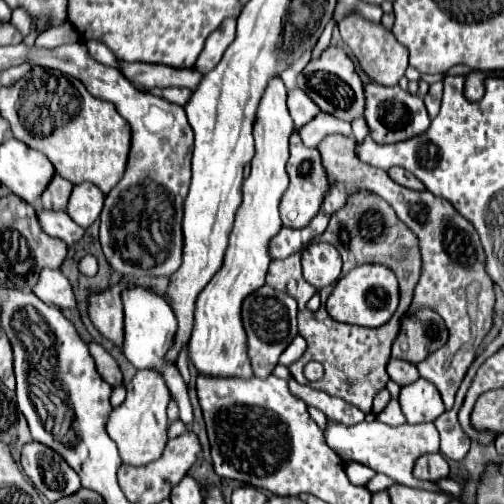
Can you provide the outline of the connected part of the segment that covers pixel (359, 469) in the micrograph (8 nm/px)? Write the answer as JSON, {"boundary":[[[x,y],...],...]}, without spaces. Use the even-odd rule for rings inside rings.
{"boundary":[[[347,463],[345,465],[345,471],[349,475],[349,481],[355,483],[355,485],[367,485],[371,477],[375,477],[375,471],[367,469],[365,465],[361,463]]]}

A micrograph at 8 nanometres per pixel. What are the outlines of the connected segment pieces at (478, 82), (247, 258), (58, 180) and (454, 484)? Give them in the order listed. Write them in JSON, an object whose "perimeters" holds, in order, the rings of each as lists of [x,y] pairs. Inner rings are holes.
{"perimeters":[[[[471,73],[471,75],[467,75],[467,87],[465,87],[465,95],[469,97],[469,99],[477,99],[479,95],[483,95],[483,79],[485,79],[487,75],[483,75],[483,73]]],[[[273,77],[257,107],[253,123],[255,157],[251,159],[251,173],[243,181],[243,201],[235,213],[235,223],[229,233],[229,245],[223,257],[223,267],[213,275],[213,279],[207,283],[207,287],[199,293],[195,301],[193,331],[189,339],[189,359],[203,375],[253,375],[247,359],[247,343],[241,323],[241,303],[251,291],[259,289],[259,285],[265,283],[265,273],[271,263],[267,243],[281,229],[279,199],[289,185],[285,163],[289,155],[289,137],[295,129],[285,99],[287,91],[281,77]]],[[[59,173],[53,175],[53,179],[49,181],[47,189],[41,195],[41,205],[49,207],[49,209],[65,209],[67,203],[67,195],[71,193],[71,183],[67,183],[67,179],[63,179]]],[[[445,477],[445,479],[439,479],[439,481],[435,481],[435,483],[437,483],[437,487],[439,487],[439,489],[449,491],[451,495],[455,495],[455,497],[459,497],[459,499],[461,499],[461,495],[463,495],[463,485],[461,485],[457,479]]]]}

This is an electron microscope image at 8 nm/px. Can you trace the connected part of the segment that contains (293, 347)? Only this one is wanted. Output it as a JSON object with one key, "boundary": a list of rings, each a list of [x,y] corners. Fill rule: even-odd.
{"boundary":[[[297,335],[297,337],[287,345],[287,349],[281,353],[279,363],[281,363],[281,365],[291,365],[291,363],[303,353],[303,349],[305,349],[305,343],[303,343],[301,335]]]}

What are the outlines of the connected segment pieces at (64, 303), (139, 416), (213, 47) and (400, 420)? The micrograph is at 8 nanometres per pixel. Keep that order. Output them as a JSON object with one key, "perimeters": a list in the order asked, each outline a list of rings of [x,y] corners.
{"perimeters":[[[[41,269],[33,293],[47,305],[59,309],[75,307],[75,295],[67,277],[57,269]]],[[[139,371],[133,381],[127,385],[127,397],[125,401],[115,407],[107,421],[107,433],[117,443],[121,461],[125,465],[143,467],[159,459],[163,453],[163,447],[167,443],[167,405],[171,397],[167,393],[167,387],[155,371]]],[[[225,19],[225,23],[221,23],[221,27],[217,31],[211,33],[211,37],[207,37],[205,49],[199,55],[195,69],[197,71],[211,71],[215,69],[215,65],[221,61],[223,53],[227,51],[227,47],[235,41],[235,23],[237,19]]],[[[391,399],[391,401],[387,403],[387,407],[377,415],[377,419],[383,421],[383,423],[387,423],[387,425],[393,425],[393,427],[407,423],[407,421],[405,421],[405,415],[403,415],[403,411],[401,411],[401,405],[399,405],[397,399]]]]}

